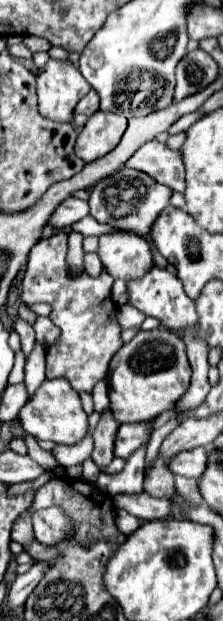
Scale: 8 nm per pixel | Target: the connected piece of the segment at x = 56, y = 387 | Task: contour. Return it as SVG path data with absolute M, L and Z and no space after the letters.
M52 378L44 380L34 396L22 406L18 414L18 422L26 434L34 436L36 440L52 440L56 444L76 444L88 432L88 416L82 410L82 402L76 390L72 390L66 378Z

